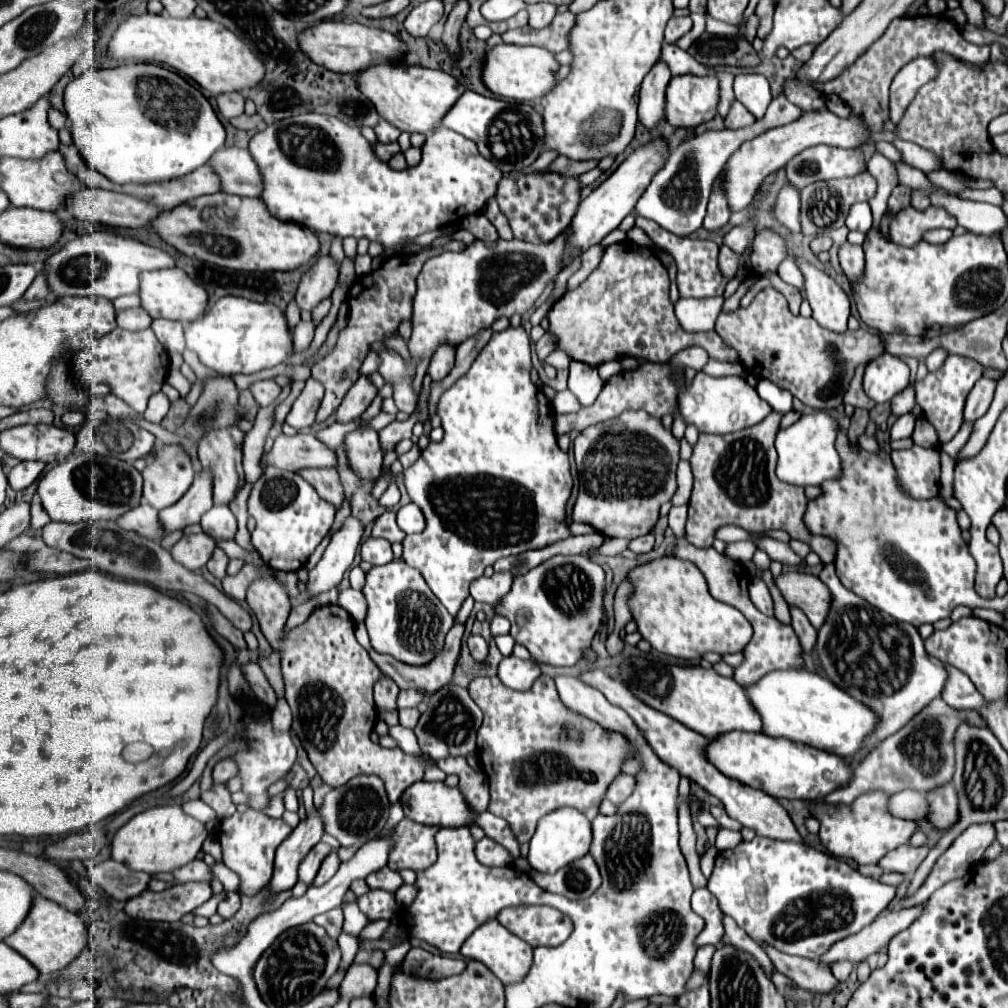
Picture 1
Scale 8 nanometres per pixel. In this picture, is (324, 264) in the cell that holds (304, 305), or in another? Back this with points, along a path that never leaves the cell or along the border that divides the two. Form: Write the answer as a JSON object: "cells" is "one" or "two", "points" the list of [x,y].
{"cells":"one","points":[[305,305]]}

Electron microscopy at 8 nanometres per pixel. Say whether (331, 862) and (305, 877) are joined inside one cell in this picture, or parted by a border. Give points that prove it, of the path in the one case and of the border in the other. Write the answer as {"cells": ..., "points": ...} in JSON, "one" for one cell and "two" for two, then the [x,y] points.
{"cells":"two","points":[[313,884],[313,881],[315,880],[317,873],[319,872],[322,860],[330,853],[331,849]]}

